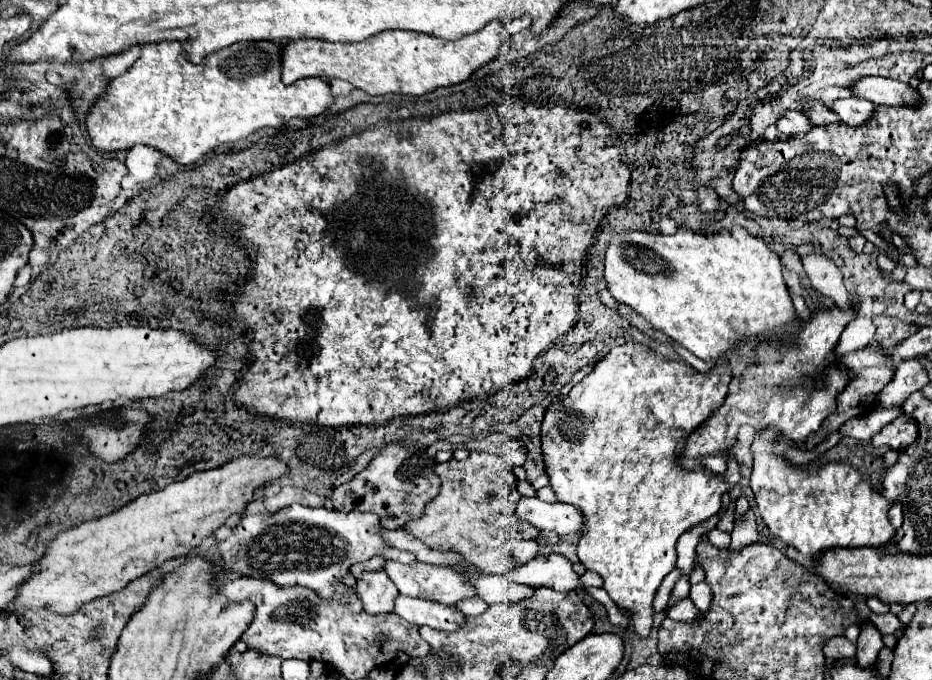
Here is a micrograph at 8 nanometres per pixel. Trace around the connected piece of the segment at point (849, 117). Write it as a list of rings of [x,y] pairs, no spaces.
[[[838,99],[834,101],[832,111],[846,123],[846,125],[862,125],[864,121],[868,121],[868,117],[872,117],[872,111],[876,111],[876,105],[872,101],[864,101],[864,99]]]

